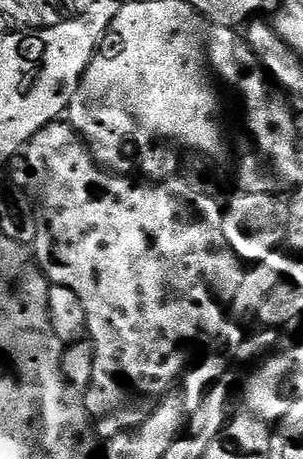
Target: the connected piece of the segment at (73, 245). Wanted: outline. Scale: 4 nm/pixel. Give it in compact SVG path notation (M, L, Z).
M66 120L50 122L44 128L40 128L40 132L36 132L36 136L32 136L26 143L24 155L28 164L31 165L32 197L36 212L36 240L32 253L48 281L55 286L72 288L72 292L76 292L76 296L80 296L80 301L84 303L84 316L88 316L86 325L88 341L94 345L96 352L96 364L92 364L92 384L84 392L86 412L90 415L92 429L99 439L116 438L121 434L137 430L153 413L158 403L175 389L176 383L195 361L194 353L201 346L208 345L210 338L217 339L221 335L228 321L230 301L236 296L236 288L240 288L244 263L238 259L236 252L232 252L228 240L224 240L223 203L221 201L218 203L212 195L197 190L190 183L193 181L185 177L169 178L163 182L145 180L133 182L133 177L111 174L92 157L81 136L70 127L69 121Z

